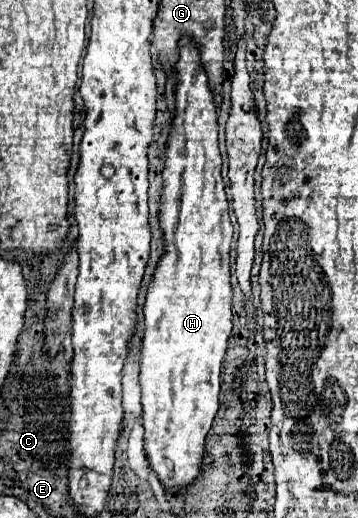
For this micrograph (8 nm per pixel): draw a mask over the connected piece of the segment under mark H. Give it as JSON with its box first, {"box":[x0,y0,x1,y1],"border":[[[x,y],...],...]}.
{"box":[140,37,232,495],"border":[[[182,37],[176,71],[176,115],[166,143],[166,167],[162,173],[164,193],[160,203],[160,227],[164,229],[166,253],[156,267],[144,305],[146,329],[140,361],[144,451],[150,461],[150,469],[156,473],[162,487],[172,495],[180,495],[194,485],[204,465],[204,439],[220,409],[220,373],[232,333],[232,285],[228,265],[232,223],[228,217],[224,181],[220,177],[222,157],[218,151],[218,111],[208,77],[200,65],[200,53],[192,39]]]}

